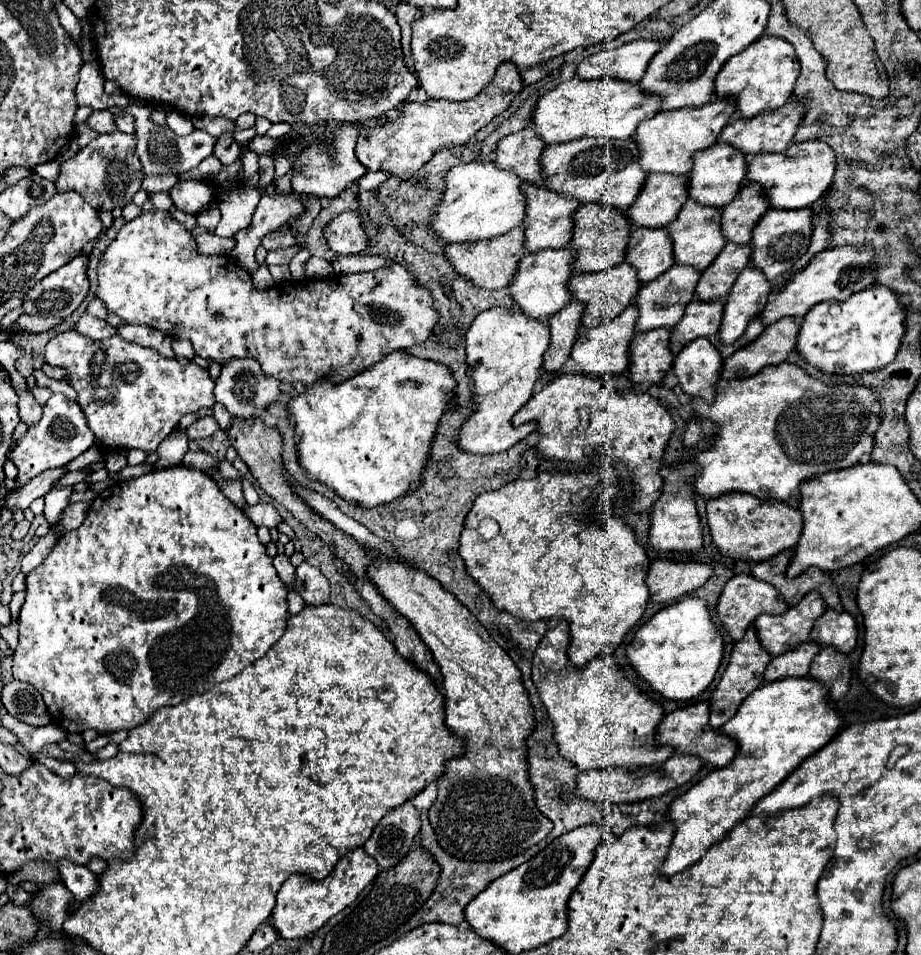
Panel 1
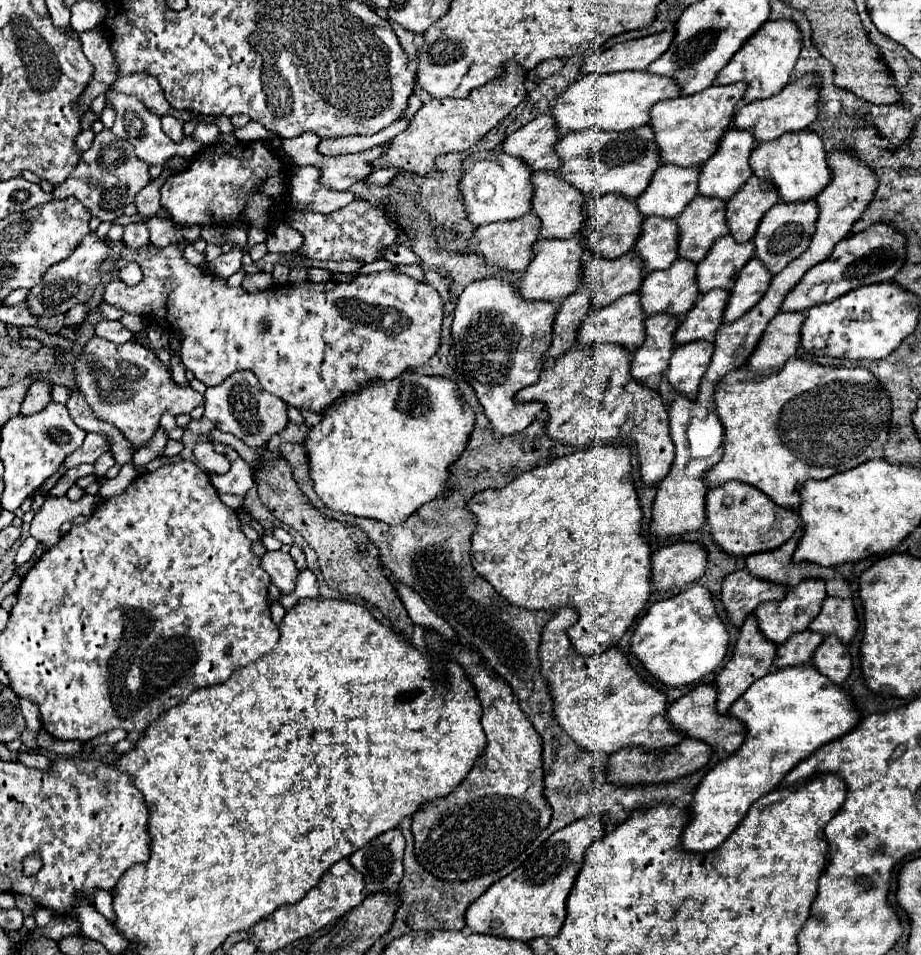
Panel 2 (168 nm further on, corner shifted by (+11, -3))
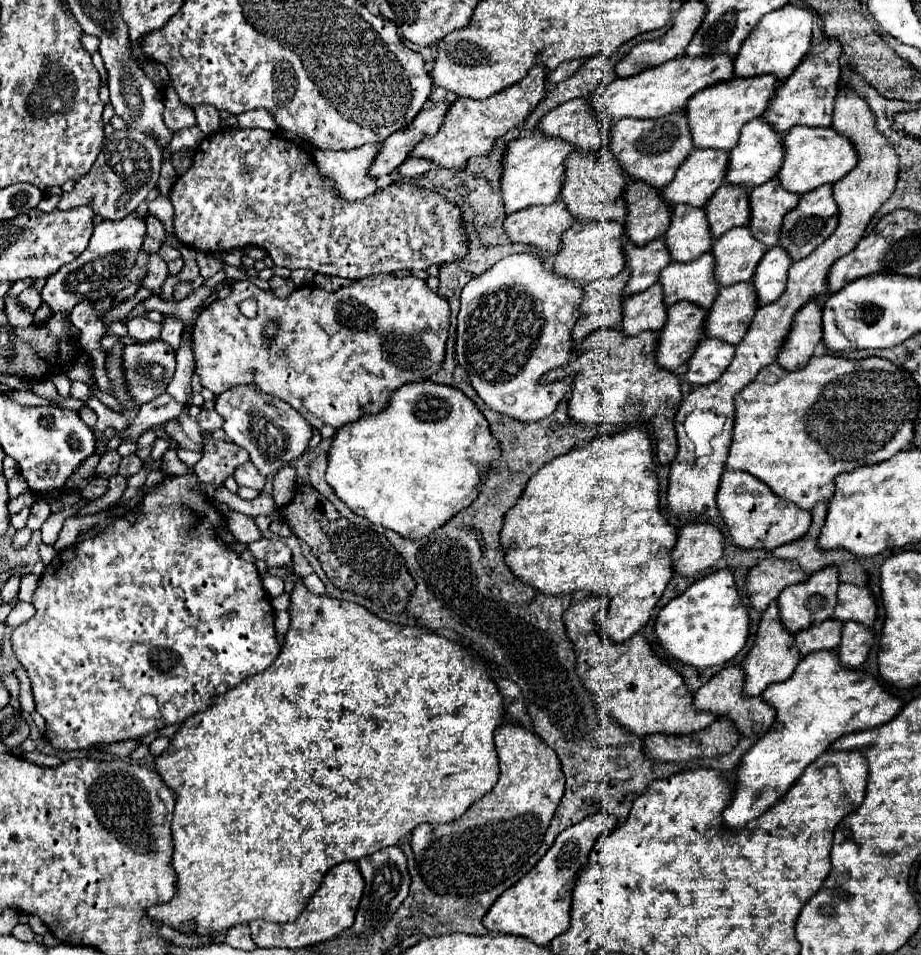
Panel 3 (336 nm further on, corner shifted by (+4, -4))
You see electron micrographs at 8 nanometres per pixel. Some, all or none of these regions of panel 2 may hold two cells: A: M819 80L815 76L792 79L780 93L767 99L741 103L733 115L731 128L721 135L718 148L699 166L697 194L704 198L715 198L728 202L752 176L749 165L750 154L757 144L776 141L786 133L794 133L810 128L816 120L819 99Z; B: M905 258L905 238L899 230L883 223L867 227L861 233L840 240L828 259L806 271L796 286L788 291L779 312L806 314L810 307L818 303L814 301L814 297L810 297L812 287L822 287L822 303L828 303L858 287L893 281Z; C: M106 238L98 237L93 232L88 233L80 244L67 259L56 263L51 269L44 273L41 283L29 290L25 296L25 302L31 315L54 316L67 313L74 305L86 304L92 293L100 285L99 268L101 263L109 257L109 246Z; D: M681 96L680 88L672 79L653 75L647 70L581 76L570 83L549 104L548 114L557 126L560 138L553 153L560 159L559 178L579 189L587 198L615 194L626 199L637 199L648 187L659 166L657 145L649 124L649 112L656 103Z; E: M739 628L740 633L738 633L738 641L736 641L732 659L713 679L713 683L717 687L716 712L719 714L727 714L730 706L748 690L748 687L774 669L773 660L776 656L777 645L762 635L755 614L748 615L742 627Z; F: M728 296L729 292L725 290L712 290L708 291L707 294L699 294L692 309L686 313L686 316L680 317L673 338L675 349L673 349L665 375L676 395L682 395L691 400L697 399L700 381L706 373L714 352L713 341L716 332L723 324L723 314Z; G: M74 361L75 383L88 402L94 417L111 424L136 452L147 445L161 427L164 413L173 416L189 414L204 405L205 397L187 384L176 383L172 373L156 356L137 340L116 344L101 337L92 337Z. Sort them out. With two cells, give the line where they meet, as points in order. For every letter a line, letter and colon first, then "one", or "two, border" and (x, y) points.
A: two, border (731, 128), (745, 130), (757, 143)
B: one
C: one
D: two, border (648, 124), (619, 132), (585, 128), (560, 137)
E: one
F: two, border (712, 342), (699, 339), (675, 346)
G: one

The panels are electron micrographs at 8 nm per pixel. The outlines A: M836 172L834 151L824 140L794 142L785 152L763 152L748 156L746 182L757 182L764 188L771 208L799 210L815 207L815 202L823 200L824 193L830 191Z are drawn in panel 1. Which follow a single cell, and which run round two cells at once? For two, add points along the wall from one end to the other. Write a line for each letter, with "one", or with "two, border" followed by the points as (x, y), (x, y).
A: one

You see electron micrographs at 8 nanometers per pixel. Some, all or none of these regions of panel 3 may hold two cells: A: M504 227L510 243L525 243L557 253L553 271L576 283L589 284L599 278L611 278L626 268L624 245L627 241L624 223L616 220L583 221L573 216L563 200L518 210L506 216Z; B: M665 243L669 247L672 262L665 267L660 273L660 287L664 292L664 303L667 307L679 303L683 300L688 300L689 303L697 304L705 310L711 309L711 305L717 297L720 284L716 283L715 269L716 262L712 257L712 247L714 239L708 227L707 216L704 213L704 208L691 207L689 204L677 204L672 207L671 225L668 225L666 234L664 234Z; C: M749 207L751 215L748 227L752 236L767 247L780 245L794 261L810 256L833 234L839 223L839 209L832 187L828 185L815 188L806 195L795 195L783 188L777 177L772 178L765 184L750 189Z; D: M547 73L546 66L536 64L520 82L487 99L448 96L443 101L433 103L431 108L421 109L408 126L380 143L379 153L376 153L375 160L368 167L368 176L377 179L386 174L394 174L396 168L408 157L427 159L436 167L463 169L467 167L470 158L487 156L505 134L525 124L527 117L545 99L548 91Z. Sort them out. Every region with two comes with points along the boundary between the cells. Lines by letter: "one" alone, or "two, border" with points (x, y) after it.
A: two, border (574, 221), (562, 234), (562, 245), (555, 252)
B: two, border (711, 252), (706, 251), (689, 261), (672, 261)
C: two, border (800, 195), (795, 206), (782, 218), (778, 244)
D: two, border (455, 97), (444, 113), (436, 133), (421, 140), (409, 152), (409, 156)

